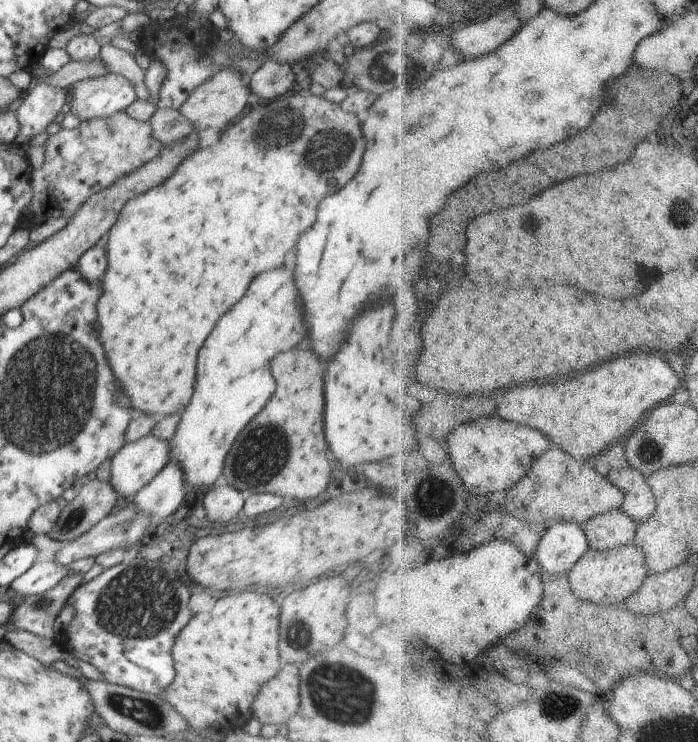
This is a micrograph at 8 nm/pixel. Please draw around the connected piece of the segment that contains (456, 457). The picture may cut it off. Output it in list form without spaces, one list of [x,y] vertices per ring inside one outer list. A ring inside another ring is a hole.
[[[499,413],[494,416],[468,421],[456,427],[447,440],[447,450],[460,478],[471,494],[492,494],[498,490],[509,491],[524,480],[537,460],[554,446],[542,430],[516,421],[506,420]]]

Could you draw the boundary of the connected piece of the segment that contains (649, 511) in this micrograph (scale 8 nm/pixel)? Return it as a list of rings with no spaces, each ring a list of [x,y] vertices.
[[[632,466],[616,469],[608,479],[627,494],[622,508],[624,512],[640,523],[645,523],[654,516],[659,507],[658,499],[643,470]]]

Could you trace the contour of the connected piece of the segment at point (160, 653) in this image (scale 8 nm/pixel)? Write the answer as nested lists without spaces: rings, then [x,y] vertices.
[[[134,559],[129,564],[119,563],[104,568],[98,576],[81,583],[69,595],[67,602],[69,600],[75,613],[59,643],[74,657],[92,664],[109,683],[153,695],[163,693],[175,677],[174,662],[170,654],[172,644],[176,640],[176,634],[192,618],[186,606],[190,590],[178,580],[176,568],[177,562],[172,559],[154,562]]]

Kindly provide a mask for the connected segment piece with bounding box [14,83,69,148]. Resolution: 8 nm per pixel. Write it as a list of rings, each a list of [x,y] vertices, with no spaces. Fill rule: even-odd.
[[[50,84],[32,85],[20,104],[15,108],[19,122],[19,132],[14,142],[16,145],[29,146],[30,138],[47,131],[49,125],[69,97],[69,91]]]

